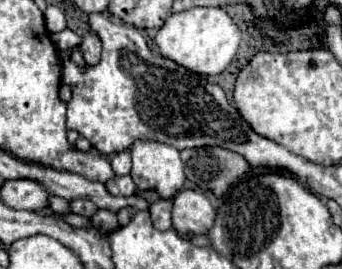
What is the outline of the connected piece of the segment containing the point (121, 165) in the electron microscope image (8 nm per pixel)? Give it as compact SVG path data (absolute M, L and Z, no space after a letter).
M129 151L115 153L111 157L111 167L113 167L115 175L127 175L131 171L131 153Z

